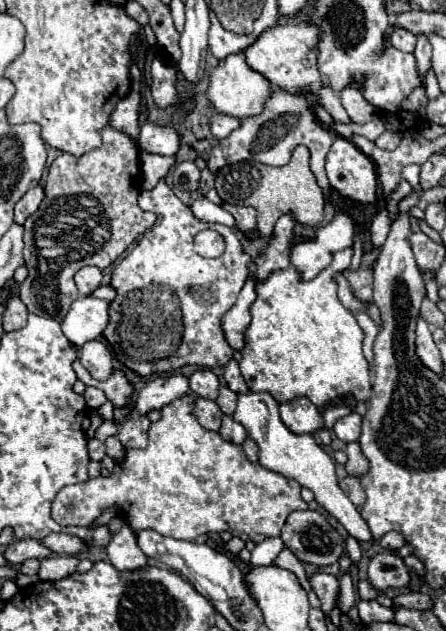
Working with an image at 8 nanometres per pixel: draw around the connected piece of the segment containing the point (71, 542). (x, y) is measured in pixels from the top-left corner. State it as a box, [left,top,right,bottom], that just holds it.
[40,534,86,554]

